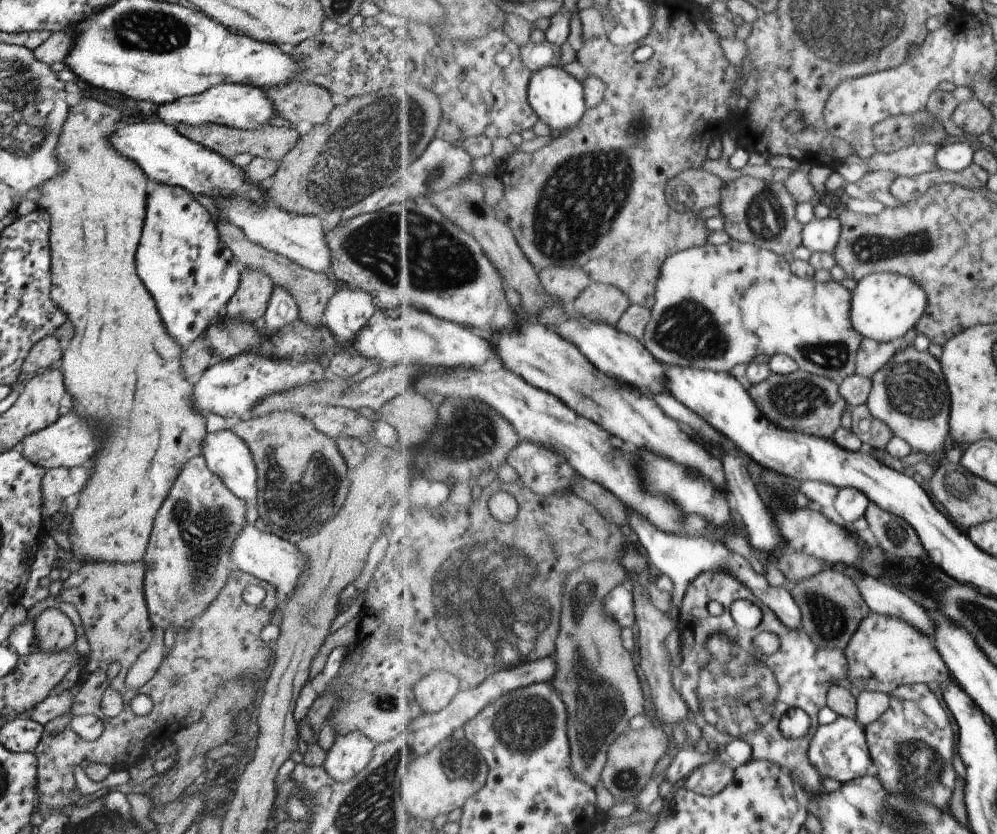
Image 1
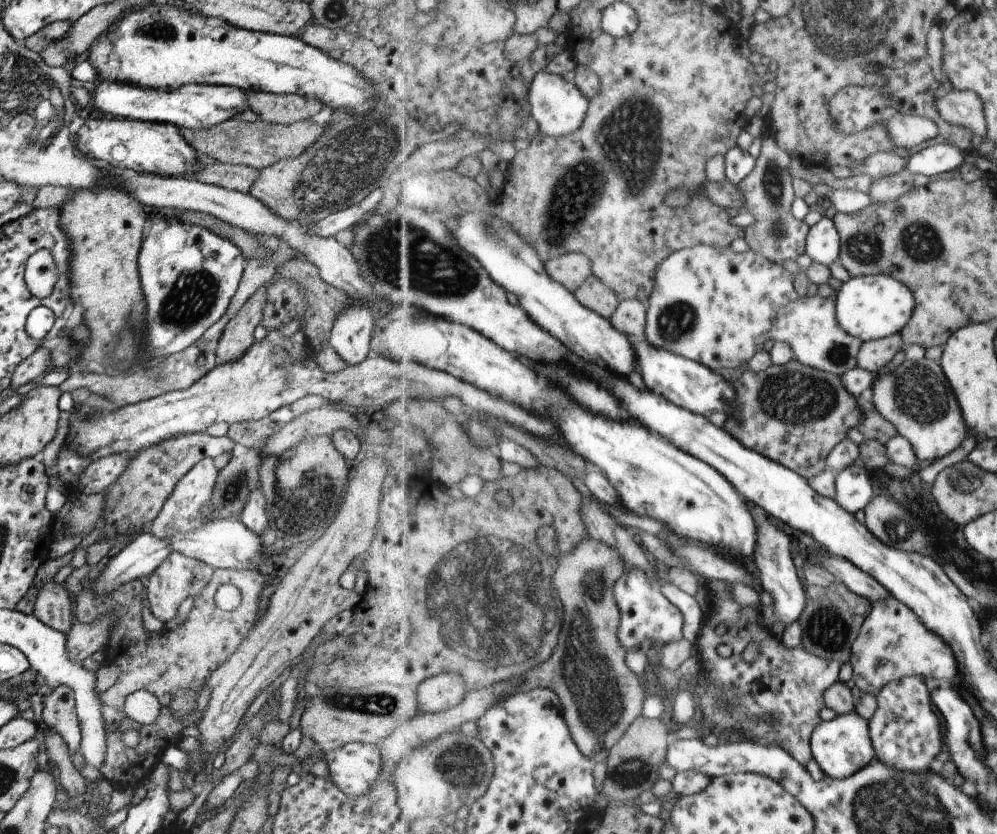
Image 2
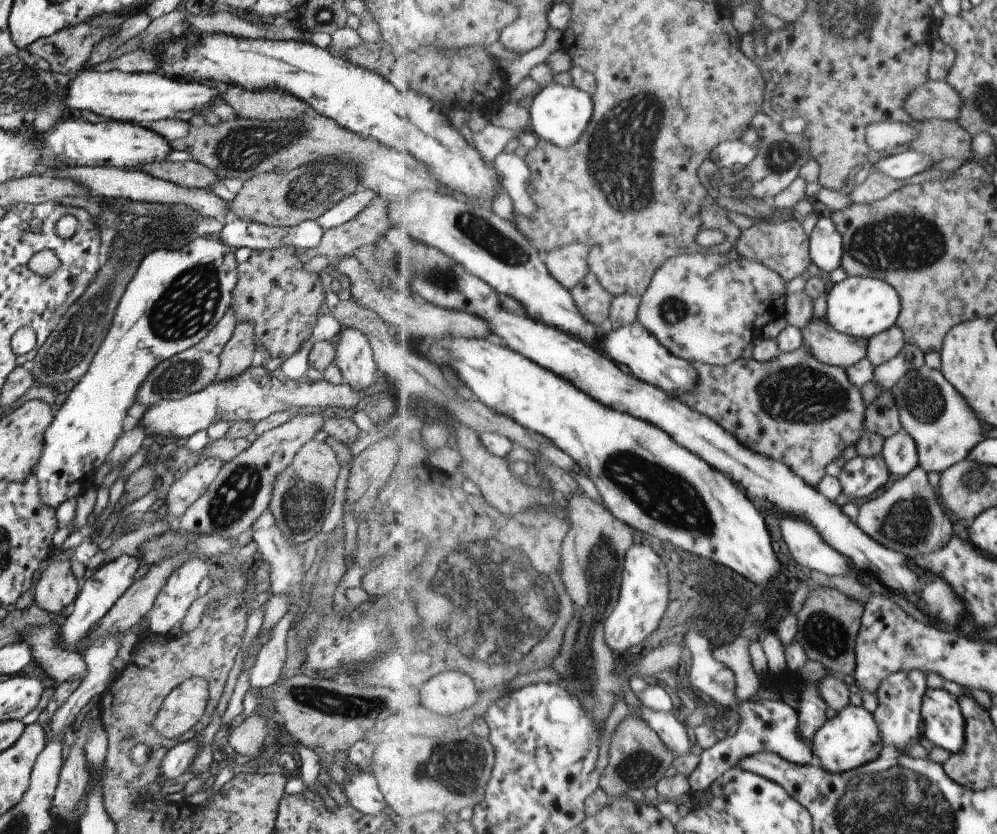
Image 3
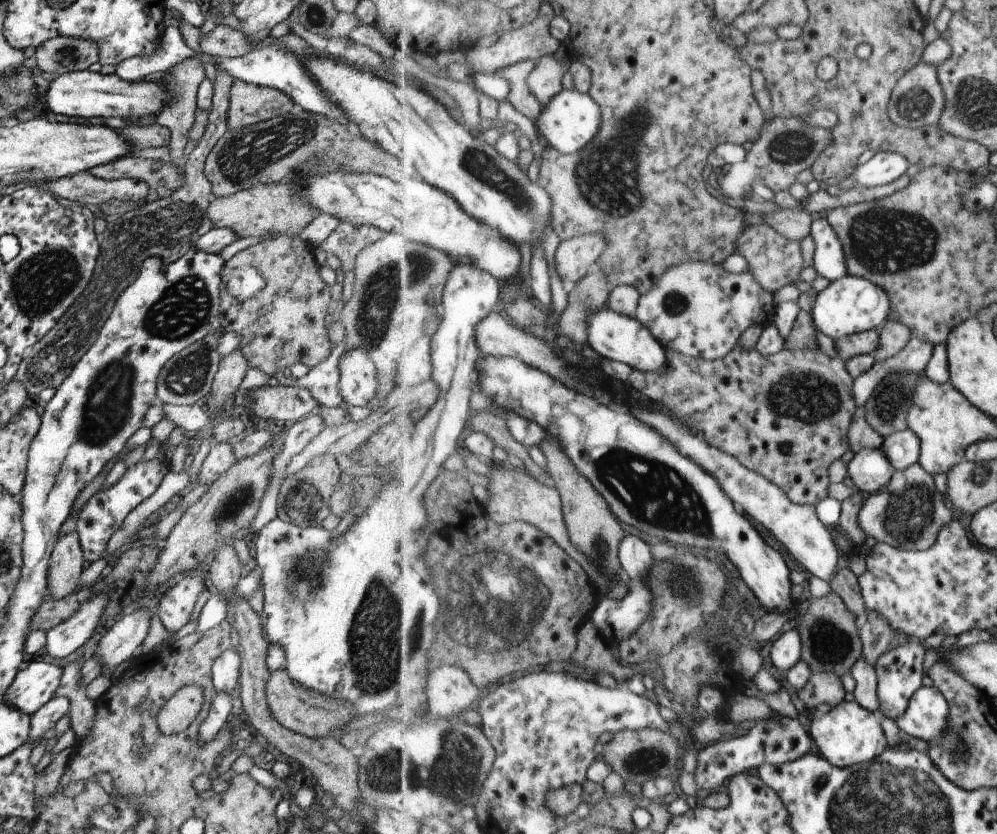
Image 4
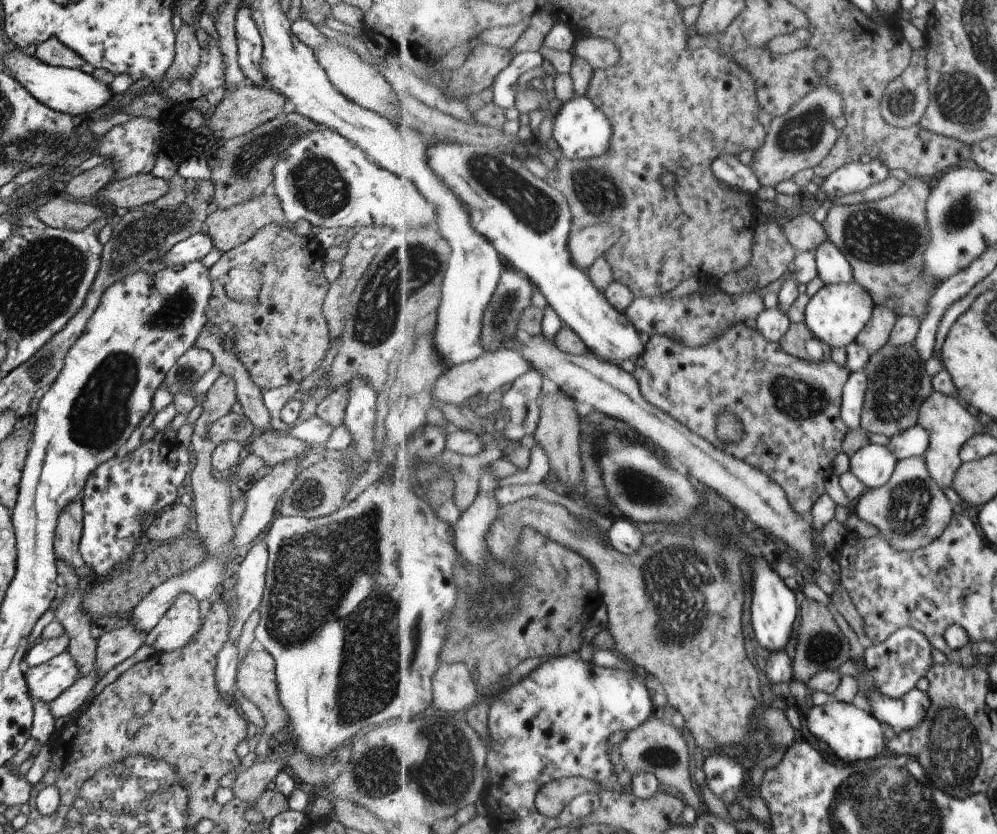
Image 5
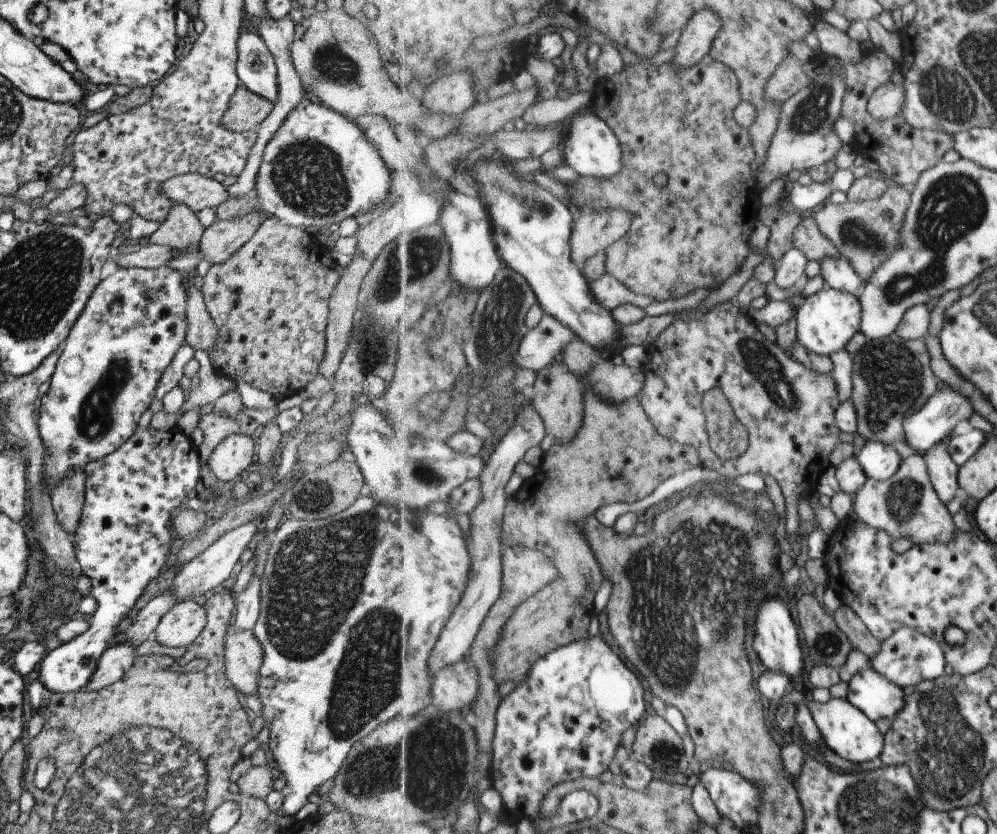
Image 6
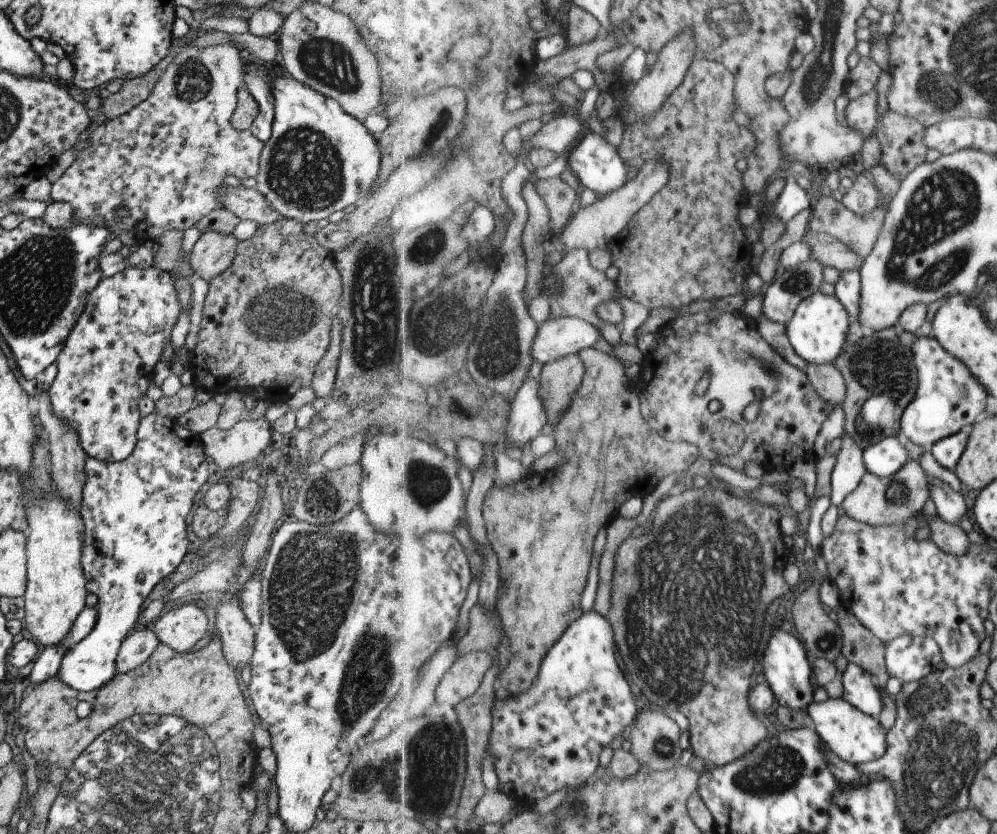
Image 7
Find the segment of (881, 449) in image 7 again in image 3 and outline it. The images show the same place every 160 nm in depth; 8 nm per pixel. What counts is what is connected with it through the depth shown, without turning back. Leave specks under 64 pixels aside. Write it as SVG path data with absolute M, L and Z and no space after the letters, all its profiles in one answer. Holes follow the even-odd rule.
M858 454L847 462L839 477L849 501L870 498L882 486L889 486L895 480L883 455L865 457Z

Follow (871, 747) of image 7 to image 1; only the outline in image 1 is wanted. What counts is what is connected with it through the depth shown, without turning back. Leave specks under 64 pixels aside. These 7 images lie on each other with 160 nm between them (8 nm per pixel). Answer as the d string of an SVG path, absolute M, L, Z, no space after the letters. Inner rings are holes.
M839 717L834 723L822 725L811 744L811 761L824 780L836 779L846 784L865 777L875 763L866 728L858 720L848 717Z

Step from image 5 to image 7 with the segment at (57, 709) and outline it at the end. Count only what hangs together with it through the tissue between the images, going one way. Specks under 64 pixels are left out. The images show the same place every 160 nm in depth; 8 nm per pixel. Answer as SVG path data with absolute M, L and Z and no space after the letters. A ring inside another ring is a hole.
M150 626L143 630L132 630L122 641L115 660L116 674L122 674L139 667L158 646L158 637Z

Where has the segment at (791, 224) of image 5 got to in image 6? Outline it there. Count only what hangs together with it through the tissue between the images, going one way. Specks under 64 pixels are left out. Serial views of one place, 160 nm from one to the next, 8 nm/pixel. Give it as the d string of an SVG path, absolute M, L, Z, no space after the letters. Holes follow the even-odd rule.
M813 214L805 215L796 229L794 242L795 248L805 252L810 261L841 256L841 250L822 232Z

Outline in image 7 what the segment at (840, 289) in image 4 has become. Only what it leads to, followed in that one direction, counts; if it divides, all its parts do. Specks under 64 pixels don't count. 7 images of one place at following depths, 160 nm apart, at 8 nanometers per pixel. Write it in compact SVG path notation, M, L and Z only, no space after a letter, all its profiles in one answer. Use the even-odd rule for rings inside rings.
M818 292L799 306L797 315L787 324L794 348L809 363L823 365L834 363L843 353L849 342L852 318L848 307L838 298L838 295L828 295Z

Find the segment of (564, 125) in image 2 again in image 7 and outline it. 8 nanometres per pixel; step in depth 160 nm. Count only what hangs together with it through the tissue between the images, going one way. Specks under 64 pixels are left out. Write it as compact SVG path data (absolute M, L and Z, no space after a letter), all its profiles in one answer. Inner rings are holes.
M592 130L571 152L568 162L589 195L608 195L616 192L628 183L629 168L627 161L620 154L619 147L608 143L604 135L597 134Z

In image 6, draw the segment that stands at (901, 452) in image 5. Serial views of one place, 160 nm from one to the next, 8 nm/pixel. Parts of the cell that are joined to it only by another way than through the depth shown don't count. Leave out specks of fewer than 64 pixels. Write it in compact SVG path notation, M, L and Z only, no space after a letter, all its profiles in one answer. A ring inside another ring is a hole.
M950 387L941 389L919 413L906 418L907 444L926 456L939 442L946 441L950 436L954 436L954 430L958 428L958 424L964 422L964 420L971 420L975 416L975 412L972 402L964 394L952 390Z

